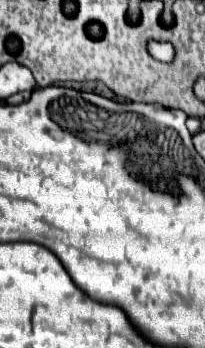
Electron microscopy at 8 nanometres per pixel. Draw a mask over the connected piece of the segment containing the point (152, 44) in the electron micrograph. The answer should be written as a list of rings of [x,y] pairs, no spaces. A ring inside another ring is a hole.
[[[148,41],[146,43],[146,49],[148,49],[148,53],[152,55],[152,57],[156,57],[156,61],[160,61],[160,63],[172,63],[174,61],[174,55],[176,55],[176,51],[174,51],[174,45],[172,43],[168,43],[168,41]]]

